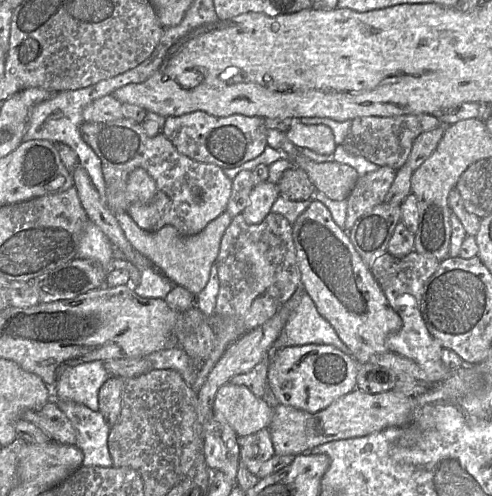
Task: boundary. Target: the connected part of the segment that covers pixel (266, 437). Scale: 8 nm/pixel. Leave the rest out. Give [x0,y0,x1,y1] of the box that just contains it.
[238,428,275,475]

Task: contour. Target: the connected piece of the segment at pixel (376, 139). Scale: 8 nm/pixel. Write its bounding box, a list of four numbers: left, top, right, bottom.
[349,113,442,171]

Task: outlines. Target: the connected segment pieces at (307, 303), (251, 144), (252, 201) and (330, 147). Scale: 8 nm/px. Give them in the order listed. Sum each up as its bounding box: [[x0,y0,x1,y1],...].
[[272,287,355,359],[161,111,267,168],[242,181,280,224],[286,123,337,156]]

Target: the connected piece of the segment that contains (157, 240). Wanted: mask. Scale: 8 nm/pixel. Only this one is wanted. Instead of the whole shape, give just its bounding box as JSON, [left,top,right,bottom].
[114,211,233,295]

